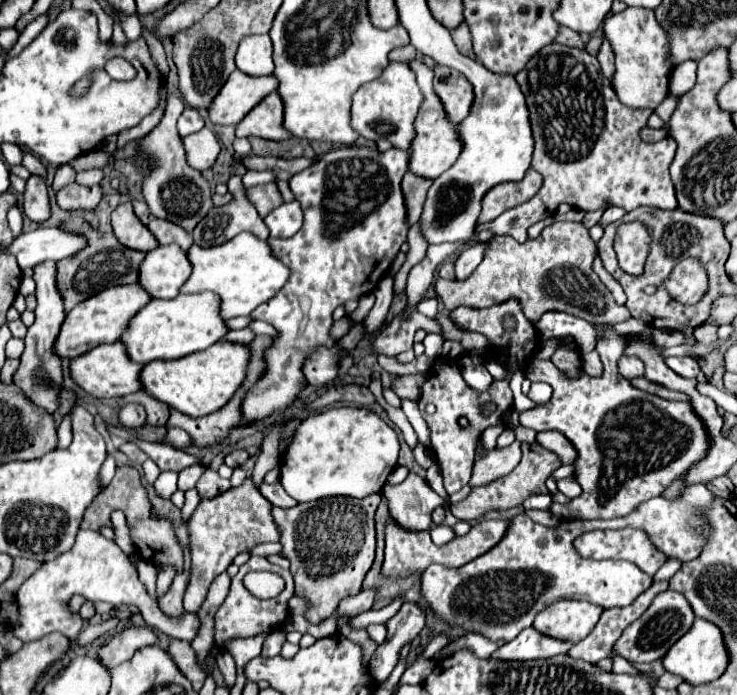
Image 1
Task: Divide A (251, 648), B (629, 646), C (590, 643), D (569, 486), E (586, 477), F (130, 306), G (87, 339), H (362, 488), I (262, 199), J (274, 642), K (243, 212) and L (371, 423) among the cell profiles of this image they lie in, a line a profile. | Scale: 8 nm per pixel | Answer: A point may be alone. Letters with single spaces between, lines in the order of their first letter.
A
B
C
D
E
F G
H L
I
J
K

